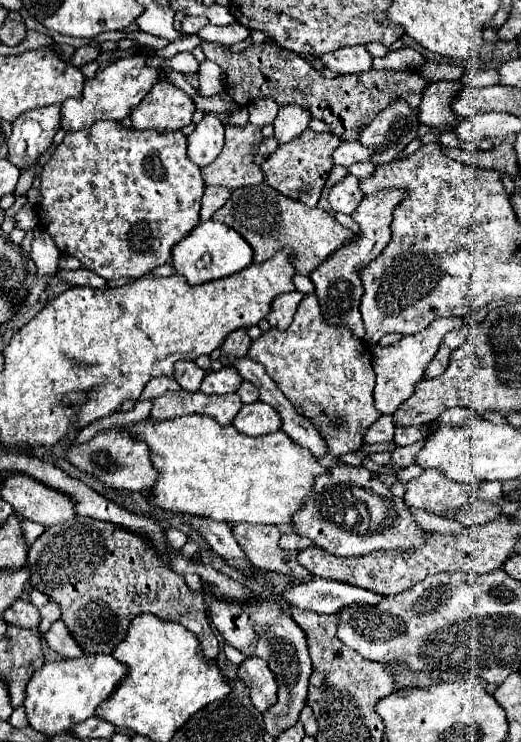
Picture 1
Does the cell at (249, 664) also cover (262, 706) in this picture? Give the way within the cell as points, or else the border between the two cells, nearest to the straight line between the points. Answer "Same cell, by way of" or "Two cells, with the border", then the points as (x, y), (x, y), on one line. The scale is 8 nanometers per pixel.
Same cell, by way of (255, 685)

